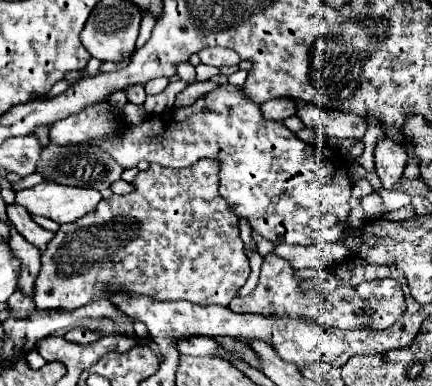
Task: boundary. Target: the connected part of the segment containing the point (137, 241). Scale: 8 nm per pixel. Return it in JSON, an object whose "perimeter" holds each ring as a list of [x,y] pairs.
{"perimeter":[[[201,160],[189,168],[181,168],[181,170],[175,170],[175,168],[165,168],[165,166],[159,166],[159,164],[151,164],[145,172],[139,172],[137,178],[133,180],[135,184],[135,192],[127,194],[127,196],[111,196],[107,200],[101,200],[97,210],[91,212],[89,216],[73,222],[73,224],[63,224],[59,228],[59,232],[55,234],[55,240],[49,242],[49,248],[41,254],[41,272],[37,276],[37,284],[35,284],[35,308],[39,312],[49,312],[49,310],[75,310],[75,308],[81,308],[83,304],[91,302],[91,300],[97,300],[101,290],[111,286],[111,288],[123,288],[125,292],[129,294],[149,294],[153,296],[155,300],[189,300],[193,304],[201,304],[201,306],[207,306],[207,304],[219,304],[219,306],[229,306],[229,302],[239,294],[241,286],[247,282],[249,278],[249,260],[243,252],[243,240],[239,238],[239,226],[237,226],[237,216],[233,214],[233,210],[229,208],[227,200],[223,200],[217,192],[217,186],[219,186],[219,166],[217,166],[217,160]]]}

